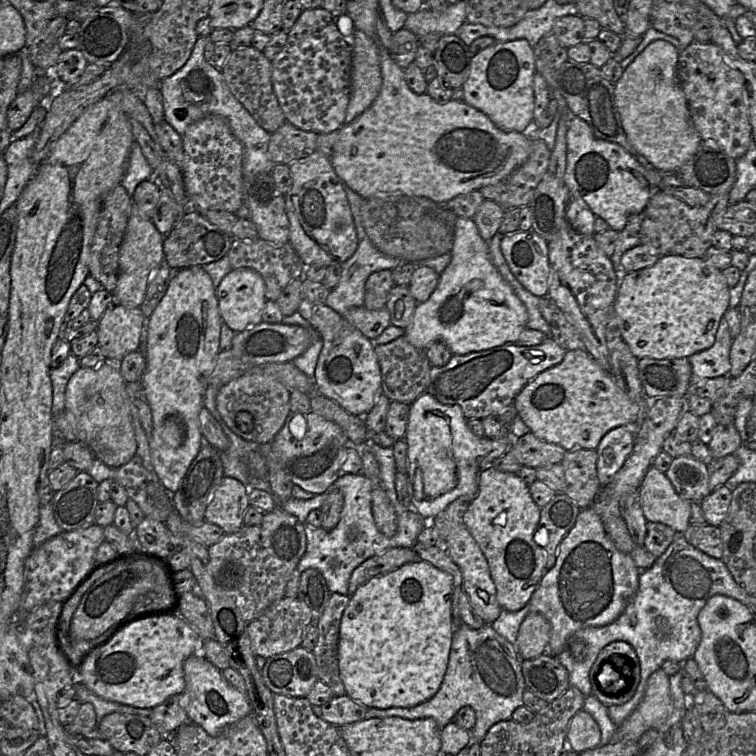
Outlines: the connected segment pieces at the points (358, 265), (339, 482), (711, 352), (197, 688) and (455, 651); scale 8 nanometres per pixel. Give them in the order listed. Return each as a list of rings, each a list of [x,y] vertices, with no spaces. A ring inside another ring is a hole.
[[[344,184],[347,198],[354,218],[359,245],[356,252],[342,264],[342,275],[338,285],[331,290],[325,305],[344,315],[352,308],[363,307],[365,299],[365,284],[369,276],[381,270],[395,270],[396,268],[408,263],[399,258],[390,257],[379,251],[369,239],[362,220],[364,198],[358,195],[350,187]]]
[[[371,444],[371,446],[375,460],[379,465],[381,486],[393,505],[398,518],[398,530],[393,537],[387,538],[378,530],[372,515],[372,483],[361,473],[341,474],[326,492],[315,495],[312,499],[300,500],[291,497],[289,500],[277,504],[277,507],[281,507],[282,510],[294,515],[305,526],[307,546],[297,565],[297,570],[300,573],[309,568],[318,570],[324,577],[330,593],[349,595],[350,577],[360,564],[391,548],[413,549],[418,535],[429,524],[429,520],[425,520],[413,507],[406,508],[398,500],[395,488],[397,470],[393,447],[382,447],[376,444]],[[331,490],[340,491],[344,498],[344,505],[337,526],[331,531],[325,531],[322,527],[314,528],[306,524],[309,513],[314,509],[321,509]]]
[[[722,317],[714,344],[688,357],[692,367],[690,388],[702,384],[707,379],[729,375],[731,369],[729,355],[732,342],[728,323]]]
[[[190,656],[183,664],[185,676],[185,690],[179,695],[180,706],[185,710],[188,721],[201,726],[210,736],[219,736],[228,726],[242,719],[252,712],[249,699],[238,692],[224,678],[222,671],[214,666],[206,657]]]
[[[461,623],[454,629],[447,670],[438,692],[431,699],[411,708],[367,708],[366,718],[433,718],[442,729],[454,720],[460,708],[470,706],[475,711],[476,723],[469,731],[473,741],[481,742],[492,725],[511,719],[512,713],[524,705],[525,690],[522,660],[516,646],[499,635],[491,624],[473,629]]]

